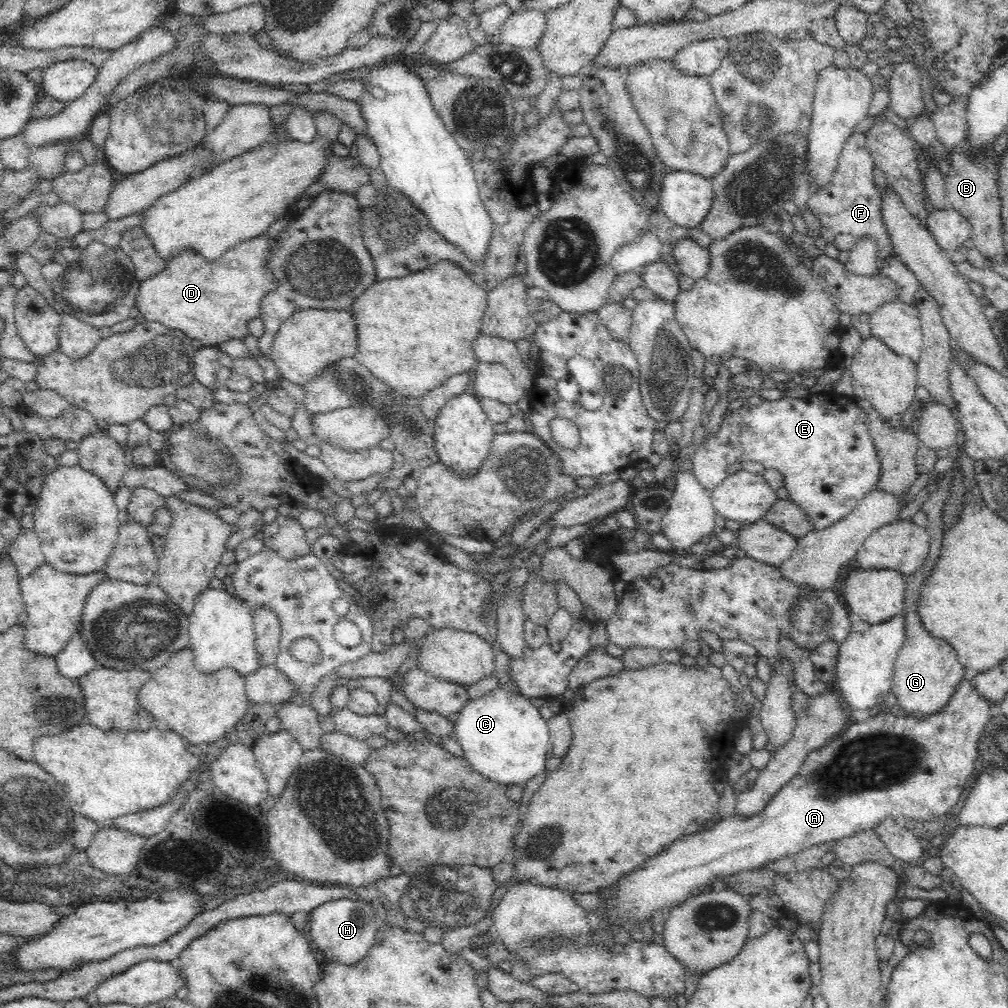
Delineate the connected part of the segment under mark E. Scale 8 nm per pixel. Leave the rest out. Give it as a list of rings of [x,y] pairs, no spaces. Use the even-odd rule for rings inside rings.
[[[830,390],[822,393],[808,394],[804,398],[792,398],[784,397],[780,400],[768,400],[764,399],[763,402],[759,405],[750,405],[744,404],[737,411],[729,411],[726,409],[726,412],[723,414],[722,422],[720,423],[720,428],[716,430],[714,436],[707,435],[705,439],[697,446],[697,449],[694,451],[691,456],[693,473],[695,474],[698,482],[704,486],[704,489],[714,490],[723,480],[726,478],[726,468],[734,462],[760,462],[764,468],[774,468],[778,472],[782,473],[784,479],[784,488],[788,492],[788,500],[794,504],[800,506],[802,510],[806,513],[806,517],[812,522],[812,527],[814,530],[811,532],[822,531],[824,528],[831,526],[836,522],[839,522],[842,518],[845,518],[847,514],[850,514],[853,509],[855,509],[859,504],[862,498],[866,496],[870,491],[872,491],[880,478],[881,473],[881,464],[879,458],[877,457],[876,447],[874,446],[871,434],[869,433],[867,427],[867,414],[864,412],[864,409],[861,409],[856,405],[855,399],[850,398],[846,395],[841,395],[840,393],[833,393]]]

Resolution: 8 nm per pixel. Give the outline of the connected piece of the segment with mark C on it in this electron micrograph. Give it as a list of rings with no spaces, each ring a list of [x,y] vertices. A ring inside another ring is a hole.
[[[500,686],[491,690],[477,699],[467,700],[457,714],[457,721],[454,723],[455,738],[464,750],[463,757],[486,778],[504,784],[520,784],[532,780],[536,774],[545,770],[546,754],[551,748],[549,739],[549,728],[547,722],[542,719],[536,706],[533,706],[528,697],[524,696],[517,688]]]

